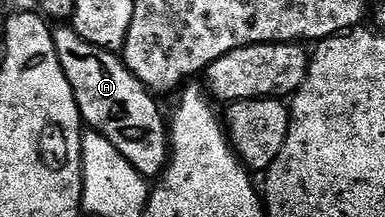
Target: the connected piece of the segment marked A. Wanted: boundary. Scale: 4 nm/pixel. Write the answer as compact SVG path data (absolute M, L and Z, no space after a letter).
M73 26L55 27L53 34L56 58L60 58L60 66L68 78L68 86L72 86L72 94L76 98L76 106L82 115L83 125L89 131L98 132L104 138L108 138L108 142L112 142L112 146L116 146L116 150L120 150L120 154L124 154L124 158L128 158L128 162L141 176L161 177L168 163L168 128L164 123L164 116L162 120L162 112L158 109L157 102L154 101L157 100L155 93L145 88L128 71L117 51L101 48L80 38L80 34Z

